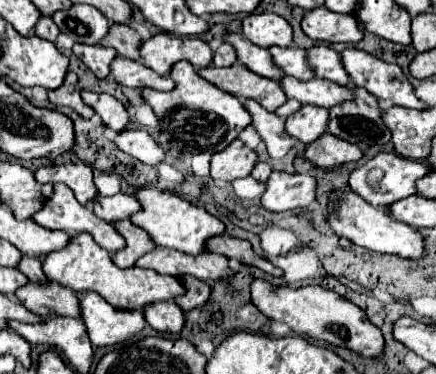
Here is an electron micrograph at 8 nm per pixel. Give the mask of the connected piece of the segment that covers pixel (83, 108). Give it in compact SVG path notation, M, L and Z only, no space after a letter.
M67 73L65 81L61 87L49 91L49 101L53 105L67 105L73 111L77 111L81 117L91 117L95 111L91 107L87 107L79 95L79 87L77 87L77 75L75 73Z

